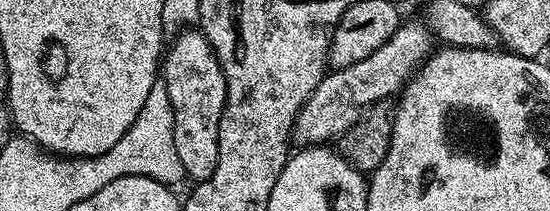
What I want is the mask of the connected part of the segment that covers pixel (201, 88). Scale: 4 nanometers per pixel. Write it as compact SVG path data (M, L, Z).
M186 29L180 37L170 42L173 43L170 46L168 43L164 51L159 74L167 88L167 96L171 96L171 112L175 112L175 153L179 156L179 164L183 164L186 179L198 183L215 172L215 164L219 160L219 120L225 107L225 77L211 44L200 29Z

